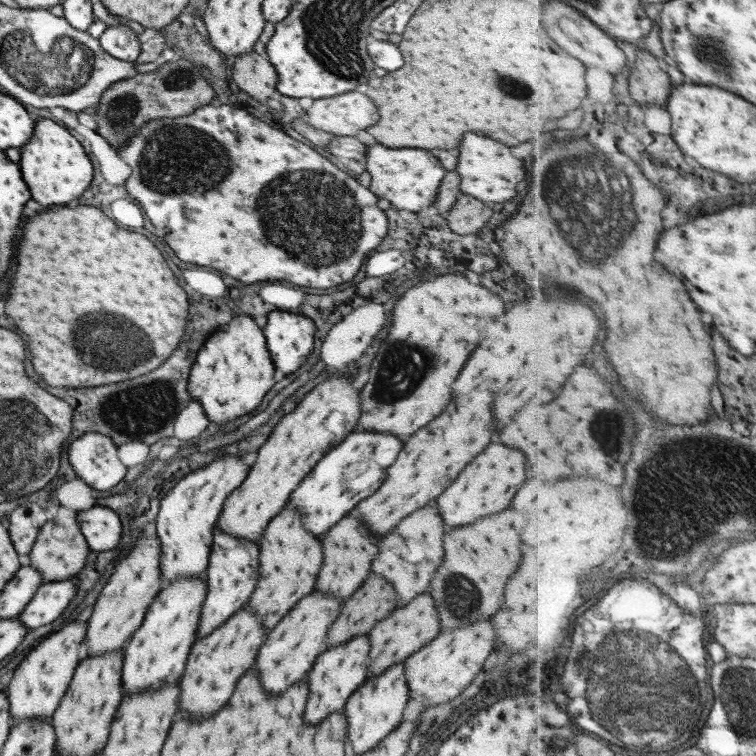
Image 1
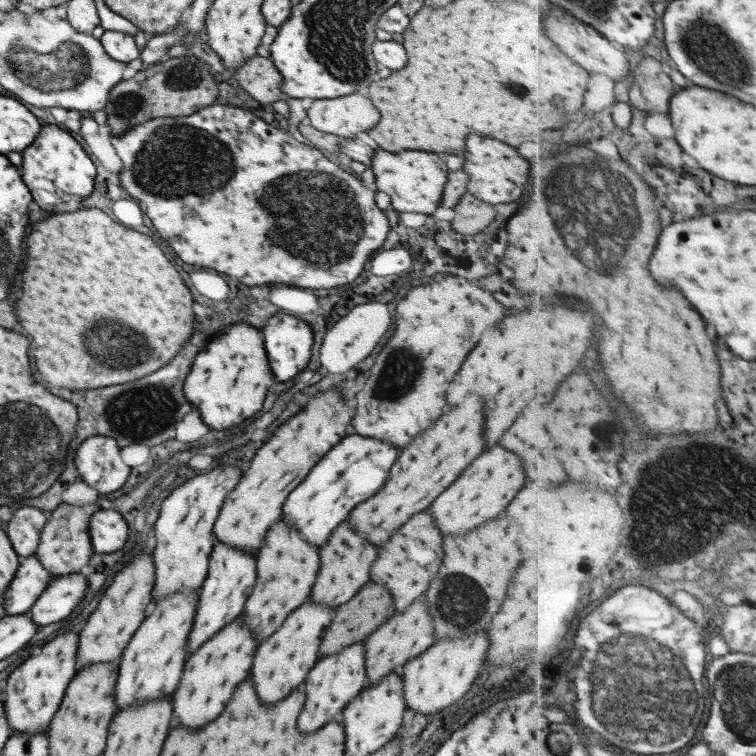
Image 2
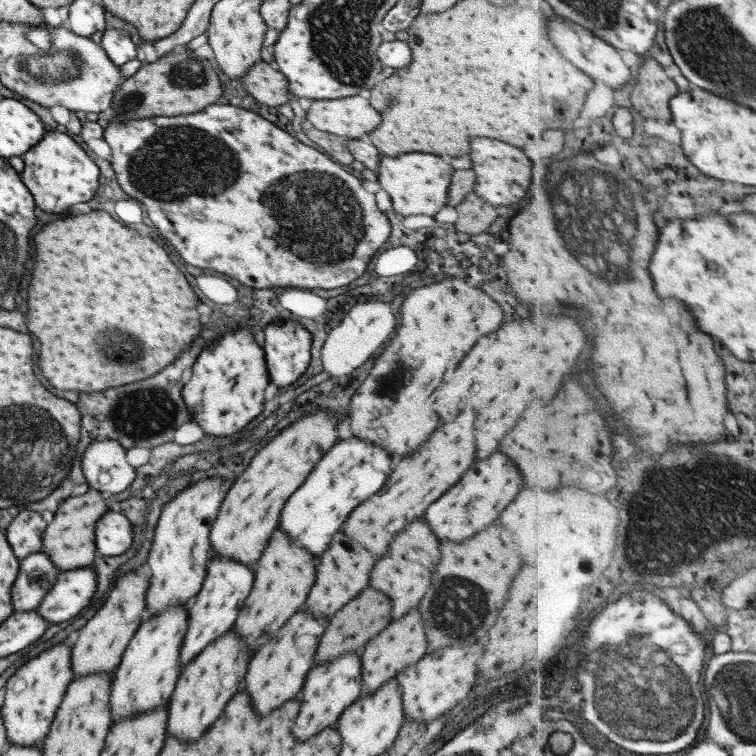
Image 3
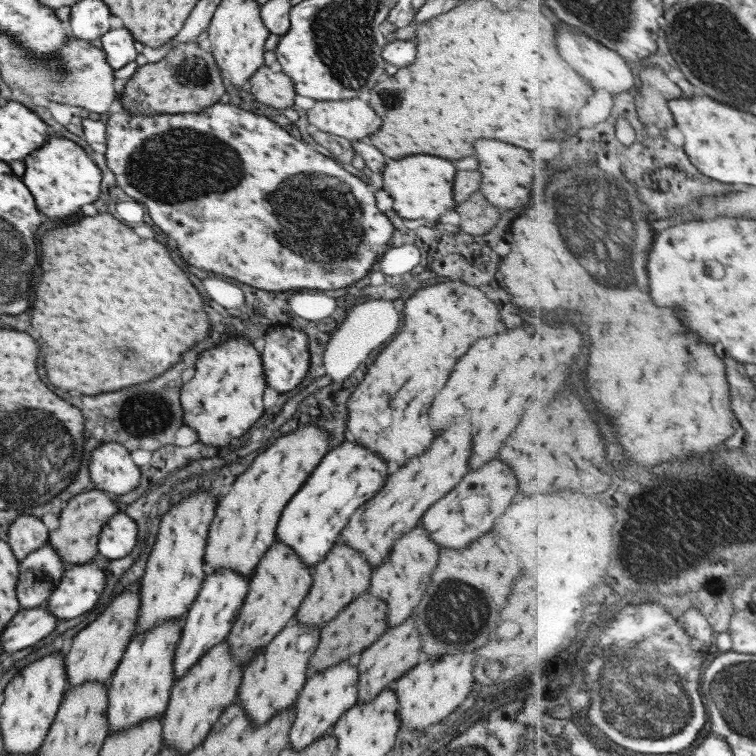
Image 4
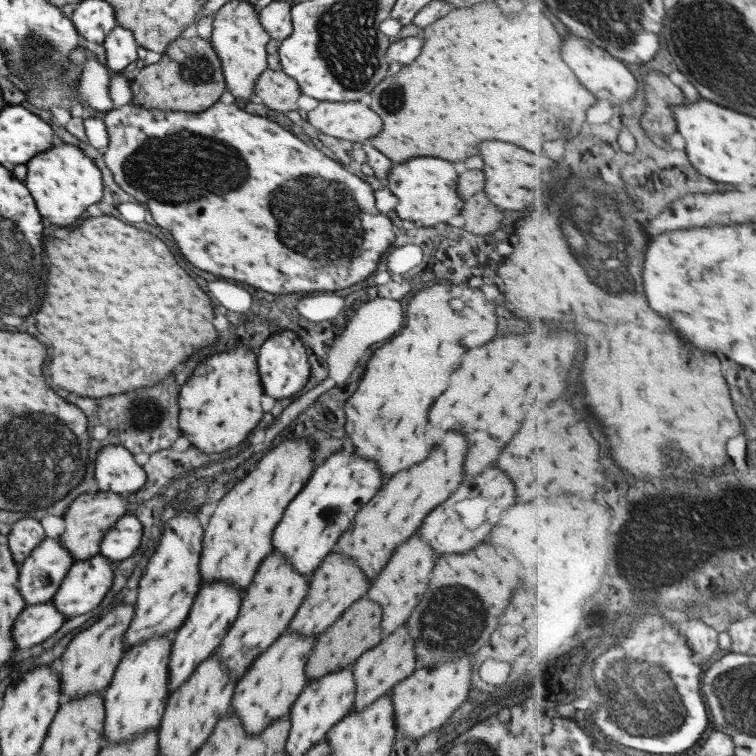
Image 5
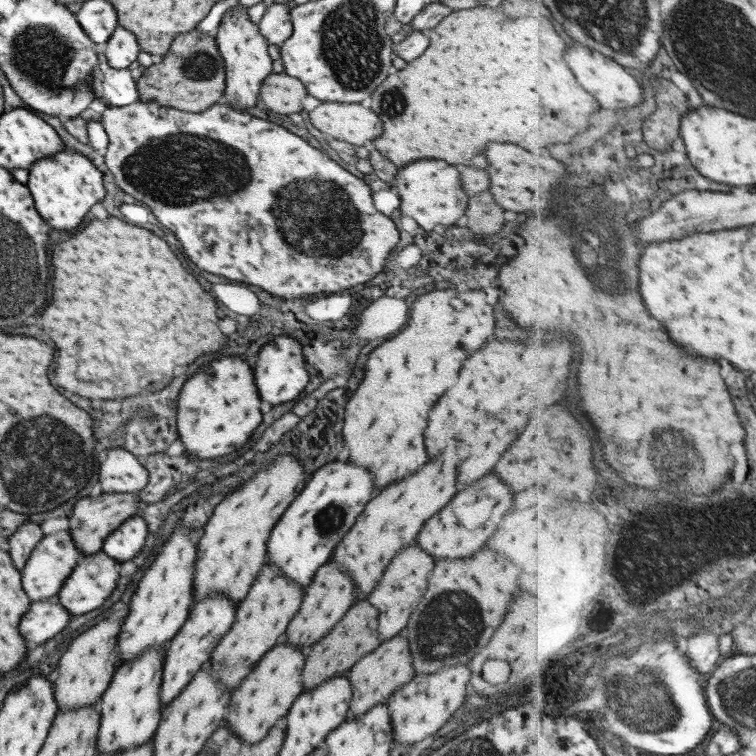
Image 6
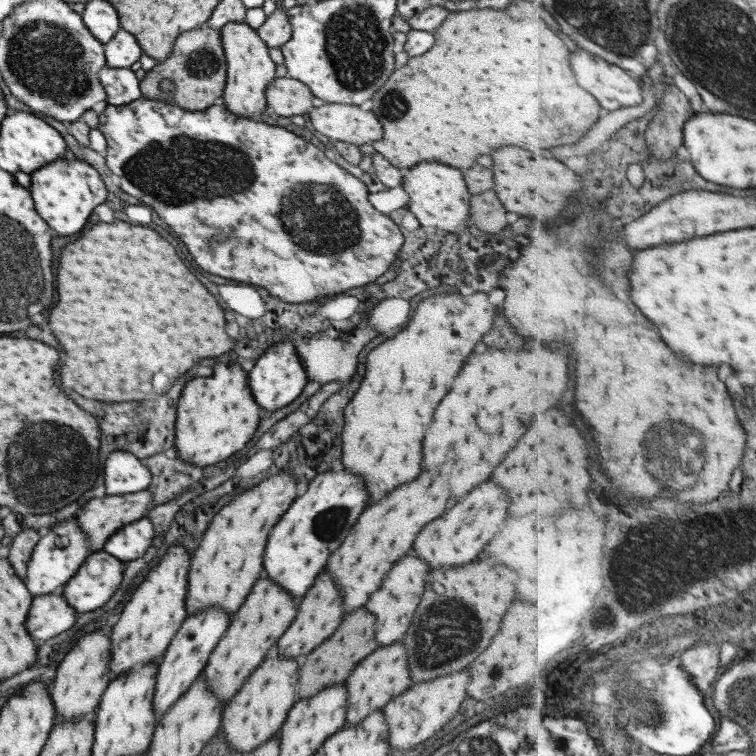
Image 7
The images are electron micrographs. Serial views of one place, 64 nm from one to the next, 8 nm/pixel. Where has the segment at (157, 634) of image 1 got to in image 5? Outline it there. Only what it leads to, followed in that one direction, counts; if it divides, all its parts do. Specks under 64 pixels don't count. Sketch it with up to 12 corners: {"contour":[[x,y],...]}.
{"contour":[[174,634],[122,657],[102,692],[105,742],[158,728]]}

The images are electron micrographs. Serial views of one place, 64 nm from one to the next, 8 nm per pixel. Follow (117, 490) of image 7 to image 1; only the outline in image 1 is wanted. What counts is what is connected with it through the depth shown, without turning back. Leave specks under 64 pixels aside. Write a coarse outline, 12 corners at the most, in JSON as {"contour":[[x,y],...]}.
{"contour":[[103,434],[71,438],[74,472],[93,489],[110,490],[127,473]]}

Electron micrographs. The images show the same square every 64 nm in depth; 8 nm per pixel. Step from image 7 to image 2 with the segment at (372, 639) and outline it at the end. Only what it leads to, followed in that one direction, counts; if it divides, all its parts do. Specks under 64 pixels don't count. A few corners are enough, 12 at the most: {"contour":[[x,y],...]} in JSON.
{"contour":[[369,581],[335,609],[319,658],[364,642],[395,612]]}

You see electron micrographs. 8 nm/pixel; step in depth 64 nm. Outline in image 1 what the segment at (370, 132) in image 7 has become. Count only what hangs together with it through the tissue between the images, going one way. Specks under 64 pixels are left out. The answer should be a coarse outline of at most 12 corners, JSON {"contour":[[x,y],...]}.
{"contour":[[364,89],[314,100],[305,118],[355,137],[379,114]]}

